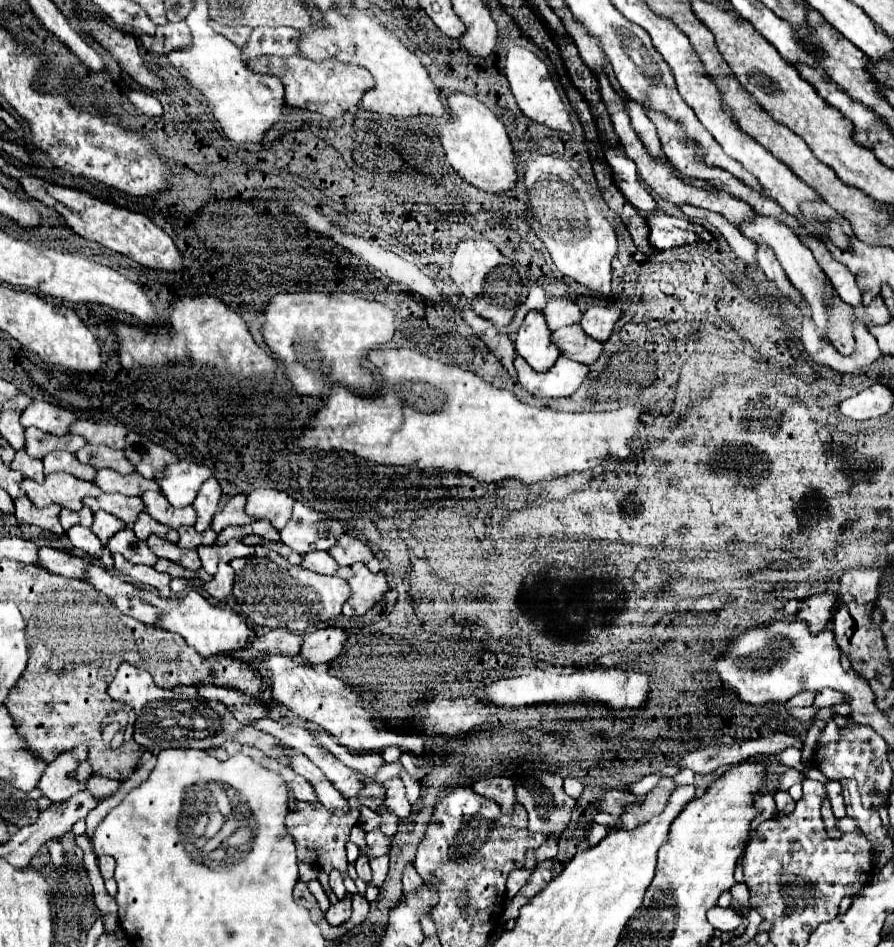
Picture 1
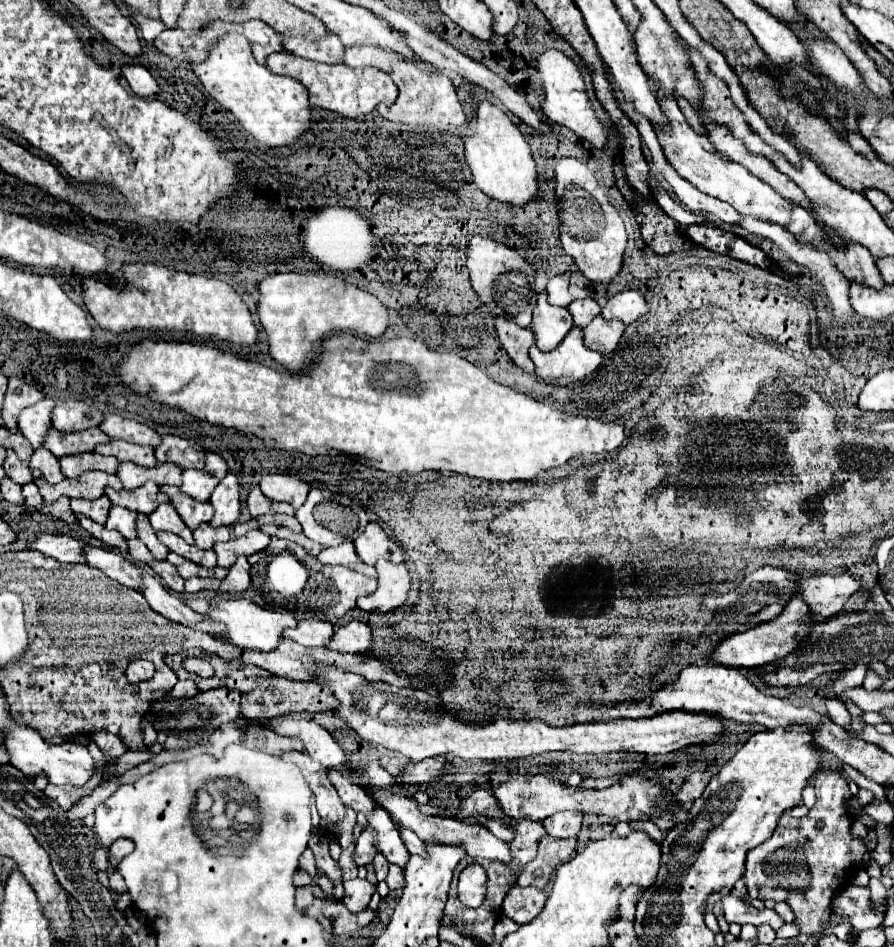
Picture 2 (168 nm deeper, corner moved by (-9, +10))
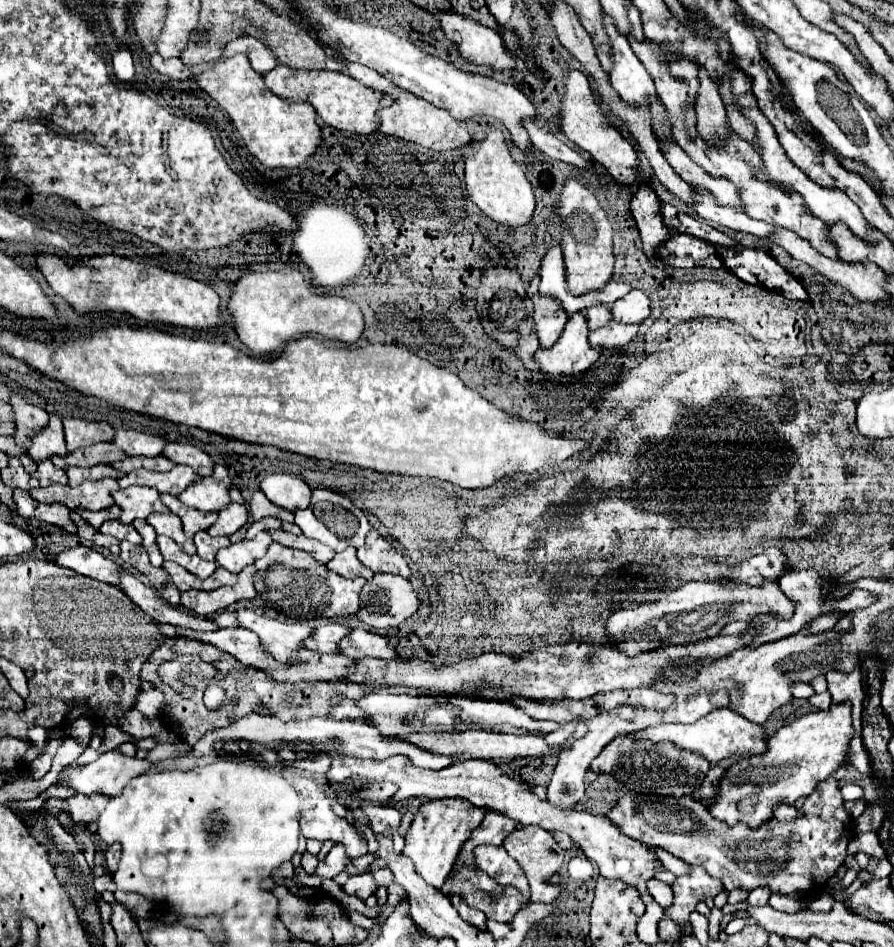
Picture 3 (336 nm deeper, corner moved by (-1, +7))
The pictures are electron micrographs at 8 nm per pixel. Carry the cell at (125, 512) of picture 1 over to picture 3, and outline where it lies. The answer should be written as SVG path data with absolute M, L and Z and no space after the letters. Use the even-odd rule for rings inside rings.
M129 486L113 494L115 504L121 508L119 522L131 524L137 518L147 518L151 512L169 512L167 506L159 500L159 492L147 486Z

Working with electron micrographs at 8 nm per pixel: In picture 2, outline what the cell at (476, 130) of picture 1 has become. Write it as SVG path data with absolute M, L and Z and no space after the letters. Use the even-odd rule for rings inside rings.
M491 101L479 103L477 131L471 137L463 137L465 159L475 177L475 185L501 203L525 205L537 197L537 171L531 157L529 143L511 119Z

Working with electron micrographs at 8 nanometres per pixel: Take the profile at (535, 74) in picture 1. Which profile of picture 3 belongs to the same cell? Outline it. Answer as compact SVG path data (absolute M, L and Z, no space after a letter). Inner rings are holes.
M569 70L565 74L565 92L561 94L561 106L559 106L559 130L577 146L587 150L593 160L603 164L607 172L615 178L619 184L631 184L635 178L635 172L639 168L639 160L635 154L635 148L625 142L625 138L619 134L619 130L613 126L609 116L599 110L595 96L589 88L589 80L579 70Z

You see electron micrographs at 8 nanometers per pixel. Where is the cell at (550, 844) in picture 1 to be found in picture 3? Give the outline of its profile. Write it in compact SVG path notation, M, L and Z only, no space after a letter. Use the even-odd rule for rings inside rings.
M523 826L519 830L513 830L505 842L503 842L503 848L509 852L511 858L515 858L519 862L519 866L525 870L525 876L529 880L529 886L531 886L531 902L543 902L543 904L549 904L553 902L557 896L559 896L559 886L551 884L551 876L561 870L561 864L563 864L563 858L565 858L565 850L553 840L551 832L543 830L543 828L537 828L537 826Z

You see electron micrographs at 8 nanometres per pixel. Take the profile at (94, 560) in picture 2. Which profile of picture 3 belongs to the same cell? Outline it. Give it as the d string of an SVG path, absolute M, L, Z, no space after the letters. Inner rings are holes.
M119 572L119 586L145 614L155 618L159 624L187 626L193 630L215 630L217 628L209 618L195 616L195 614L189 614L185 610L169 606L151 586L145 586L131 572Z

